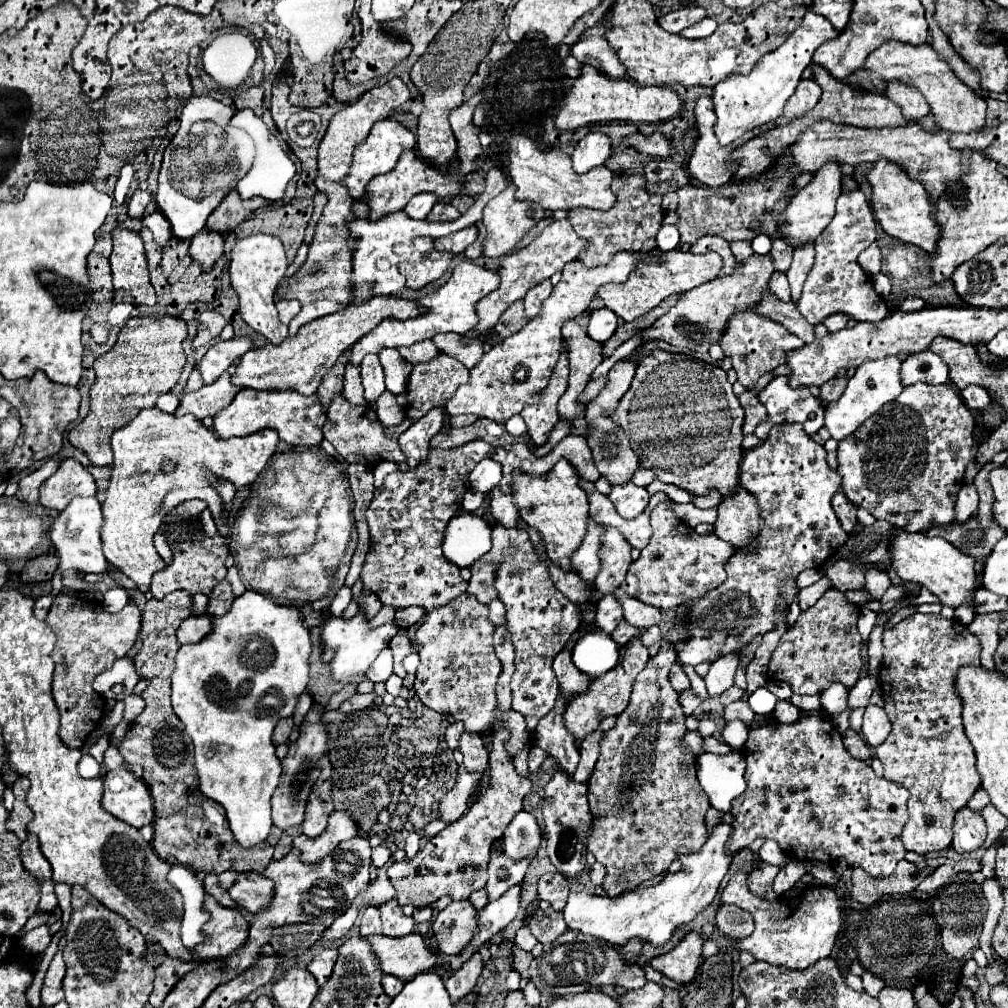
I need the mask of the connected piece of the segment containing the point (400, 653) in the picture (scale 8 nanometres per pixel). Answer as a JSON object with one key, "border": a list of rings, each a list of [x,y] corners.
{"border":[[[399,631],[395,635],[395,639],[391,643],[391,651],[393,651],[393,661],[395,661],[395,675],[399,675],[403,679],[405,677],[405,669],[403,669],[401,661],[411,653],[411,641],[409,641],[409,637],[403,631]]]}

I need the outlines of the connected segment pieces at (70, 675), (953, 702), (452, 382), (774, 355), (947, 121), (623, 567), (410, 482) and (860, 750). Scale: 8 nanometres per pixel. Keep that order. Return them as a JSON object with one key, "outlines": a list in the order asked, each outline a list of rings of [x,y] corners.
{"outlines":[[[[59,595],[47,615],[47,625],[53,625],[57,643],[53,649],[55,677],[53,697],[61,713],[59,737],[73,749],[79,749],[85,737],[99,725],[103,717],[105,699],[93,689],[93,681],[103,669],[113,665],[119,657],[127,657],[135,647],[141,630],[141,611],[135,603],[127,603],[119,613],[107,613],[95,599],[81,599]]],[[[913,613],[899,621],[893,629],[887,629],[883,633],[883,663],[879,683],[883,691],[885,711],[893,729],[889,737],[879,747],[875,747],[875,753],[877,759],[883,763],[883,777],[903,785],[911,793],[907,803],[909,821],[903,827],[901,839],[907,851],[915,851],[919,855],[941,851],[951,845],[955,811],[965,807],[973,791],[981,785],[981,777],[975,767],[975,753],[961,723],[961,697],[955,689],[955,673],[963,665],[979,665],[979,653],[981,643],[967,625],[959,623],[957,619],[945,619],[933,613]]],[[[443,351],[427,363],[415,363],[413,371],[409,375],[409,381],[407,381],[407,391],[405,391],[407,405],[409,405],[405,411],[405,417],[411,421],[419,421],[431,409],[445,407],[445,403],[453,397],[455,389],[467,381],[469,381],[469,369],[461,361],[457,361],[455,357],[451,357]]],[[[739,313],[727,327],[727,331],[721,337],[721,347],[725,351],[727,357],[731,357],[733,361],[733,369],[737,371],[739,383],[743,387],[751,387],[761,375],[773,371],[777,365],[785,363],[785,353],[783,351],[791,351],[791,349],[799,349],[803,345],[803,341],[799,337],[795,337],[793,333],[789,333],[783,325],[761,317],[757,313]]],[[[893,39],[885,41],[881,47],[877,47],[873,53],[867,55],[865,69],[877,73],[887,83],[901,81],[903,85],[919,89],[931,107],[935,123],[941,129],[949,129],[953,133],[971,133],[971,131],[981,131],[985,127],[985,113],[987,113],[985,99],[977,97],[967,85],[963,85],[955,77],[951,67],[927,43],[921,47],[913,47]]],[[[607,527],[599,555],[601,555],[603,565],[601,565],[601,573],[597,575],[593,587],[597,593],[609,595],[615,589],[619,589],[621,583],[625,581],[625,575],[627,575],[631,561],[633,561],[631,547],[623,539],[623,535],[619,535],[617,529]]],[[[479,439],[455,449],[429,449],[429,457],[423,465],[391,473],[387,477],[387,489],[375,491],[373,503],[367,509],[373,547],[367,553],[361,579],[365,589],[375,593],[381,603],[435,609],[467,591],[459,567],[443,557],[443,533],[469,489],[469,471],[491,451],[493,447]]],[[[847,729],[847,731],[843,733],[843,743],[845,743],[847,751],[849,751],[851,755],[855,755],[857,759],[869,759],[869,757],[871,757],[869,745],[867,745],[867,743],[861,739],[861,735],[855,733],[853,729]]]]}

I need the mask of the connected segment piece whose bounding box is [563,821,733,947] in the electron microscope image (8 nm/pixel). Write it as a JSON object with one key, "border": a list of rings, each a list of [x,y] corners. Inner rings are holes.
{"border":[[[719,821],[717,825],[713,825],[707,841],[697,853],[679,855],[679,861],[683,865],[681,871],[665,875],[661,883],[651,885],[643,891],[627,891],[615,899],[607,895],[597,897],[589,893],[571,893],[563,909],[567,927],[597,939],[605,939],[613,945],[625,945],[631,937],[639,937],[643,941],[651,941],[655,947],[661,947],[671,939],[675,927],[695,919],[695,915],[713,901],[719,883],[731,865],[731,855],[725,849],[731,833],[733,825]]]}

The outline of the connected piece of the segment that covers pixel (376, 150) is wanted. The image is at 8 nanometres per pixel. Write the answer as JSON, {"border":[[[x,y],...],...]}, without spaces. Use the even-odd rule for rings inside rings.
{"border":[[[383,119],[383,121],[377,121],[369,133],[369,137],[363,141],[363,145],[357,147],[355,151],[355,157],[353,157],[353,167],[351,167],[351,173],[347,175],[345,183],[349,187],[349,193],[355,197],[361,197],[365,185],[369,179],[373,179],[375,175],[379,173],[385,173],[389,169],[395,167],[399,155],[403,149],[409,149],[409,147],[415,147],[415,135],[405,129],[401,123],[397,121],[391,121],[391,119]]]}

